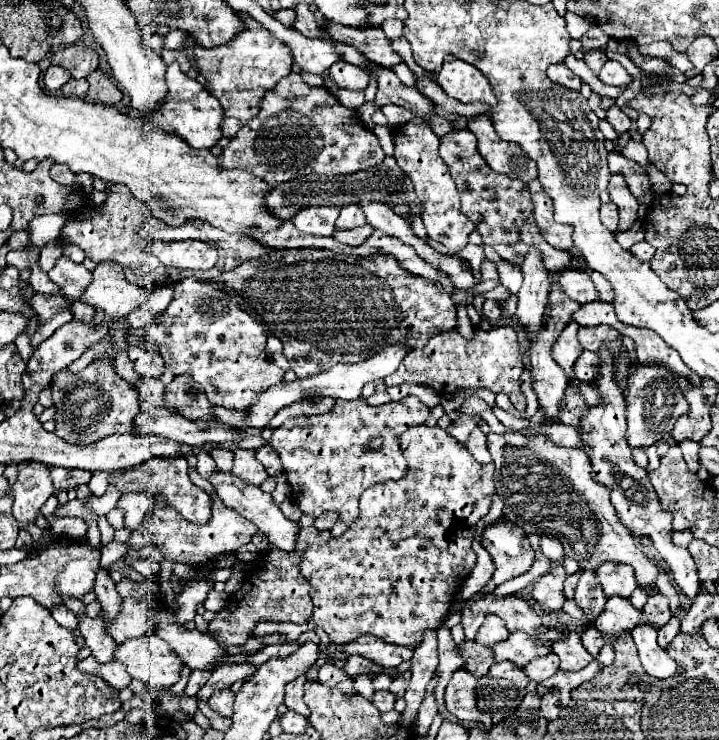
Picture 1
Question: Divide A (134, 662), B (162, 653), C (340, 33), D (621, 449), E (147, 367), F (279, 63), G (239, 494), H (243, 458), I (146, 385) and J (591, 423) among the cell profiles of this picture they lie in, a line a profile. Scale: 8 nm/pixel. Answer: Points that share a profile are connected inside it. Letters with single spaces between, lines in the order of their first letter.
A B
C
D J
E
F
G
H
I

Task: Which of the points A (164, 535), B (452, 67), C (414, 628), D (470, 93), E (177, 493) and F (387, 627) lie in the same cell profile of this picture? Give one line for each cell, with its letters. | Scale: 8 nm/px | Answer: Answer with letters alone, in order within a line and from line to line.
A
B D
C F
E

